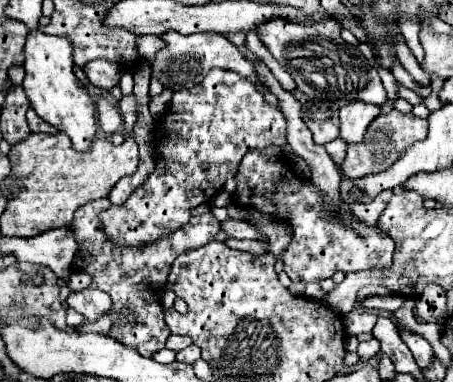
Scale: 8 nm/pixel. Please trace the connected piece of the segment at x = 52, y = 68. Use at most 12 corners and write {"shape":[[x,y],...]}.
{"shape":[[31,31],[21,87],[35,113],[89,151],[95,103],[73,47]]}

